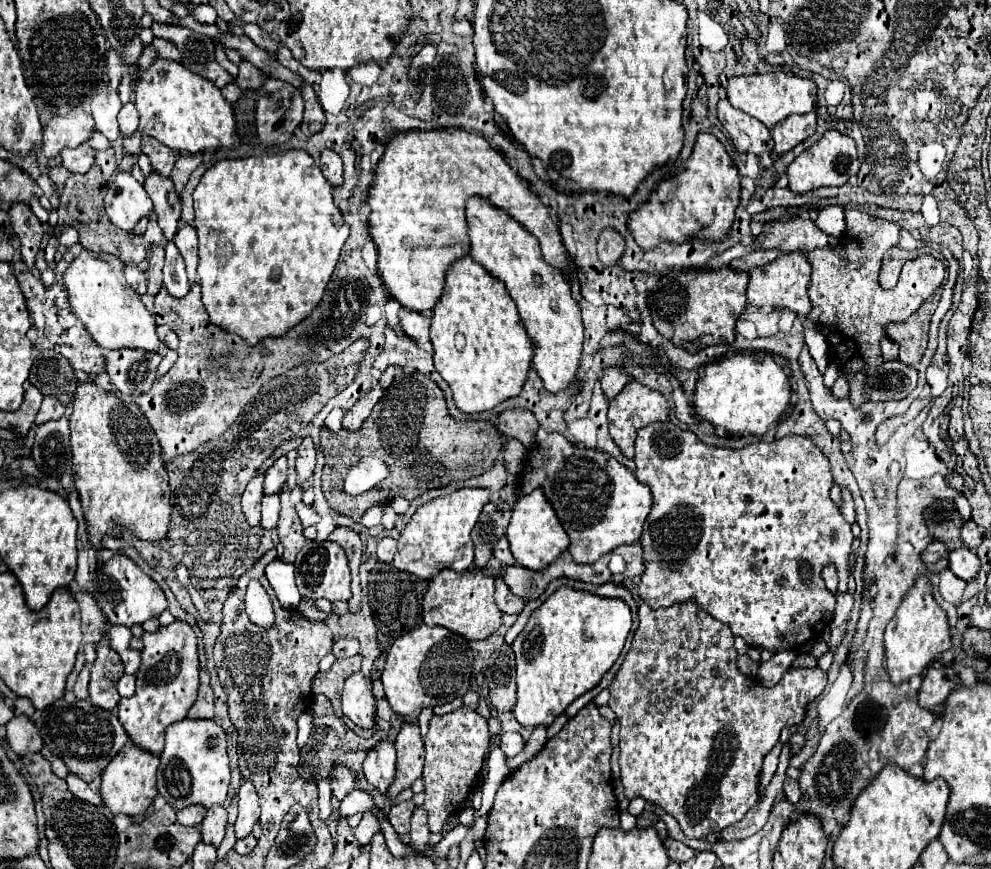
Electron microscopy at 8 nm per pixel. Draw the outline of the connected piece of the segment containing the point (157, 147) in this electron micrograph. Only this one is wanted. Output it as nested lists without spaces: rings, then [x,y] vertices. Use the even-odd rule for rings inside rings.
[[[143,136],[141,150],[151,158],[153,170],[157,170],[163,176],[169,176],[175,164],[175,152],[171,148],[165,148],[159,140],[153,140],[153,136]]]

